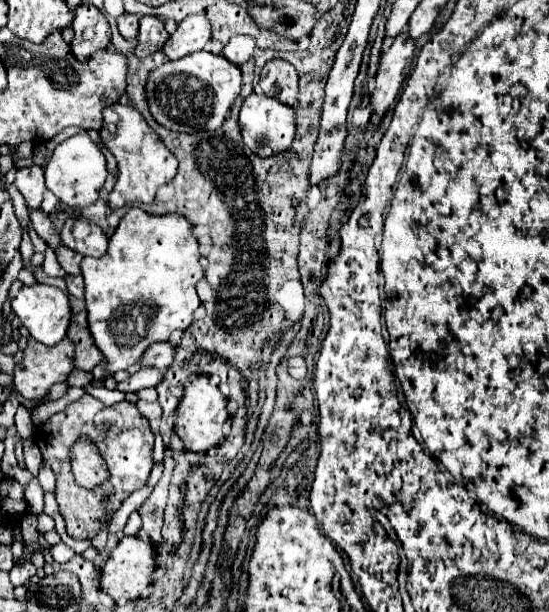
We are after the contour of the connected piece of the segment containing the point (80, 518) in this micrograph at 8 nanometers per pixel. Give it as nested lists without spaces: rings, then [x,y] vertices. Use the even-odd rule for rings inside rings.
[[[83,395],[79,401],[67,405],[61,413],[49,417],[47,423],[35,429],[35,443],[41,449],[43,461],[51,465],[57,481],[55,481],[55,499],[59,505],[59,513],[65,519],[65,529],[73,539],[93,539],[105,521],[115,513],[121,503],[135,491],[141,489],[149,477],[153,467],[153,431],[149,421],[137,411],[137,407],[129,401],[115,403],[105,407],[91,395]],[[79,435],[89,435],[103,459],[107,461],[111,477],[95,489],[83,489],[73,481],[73,473],[69,467],[69,451]]]

